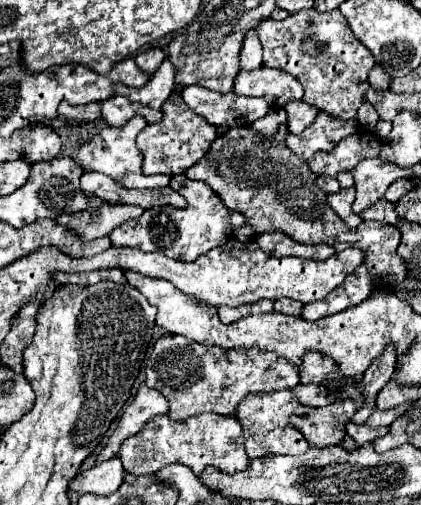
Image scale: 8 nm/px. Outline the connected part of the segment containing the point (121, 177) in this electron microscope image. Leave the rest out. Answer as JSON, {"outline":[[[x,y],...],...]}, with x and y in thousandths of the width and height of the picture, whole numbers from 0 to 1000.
{"outline":[[[318,228],[299,248],[290,251],[247,251],[233,267],[223,267],[185,303],[185,319],[200,331],[200,339],[233,339],[257,350],[266,350],[290,370],[323,370],[323,374],[366,374],[366,370],[399,370],[404,347],[361,347],[347,350],[337,343],[337,303],[323,291],[323,267],[352,248],[352,240],[337,228]]]}

